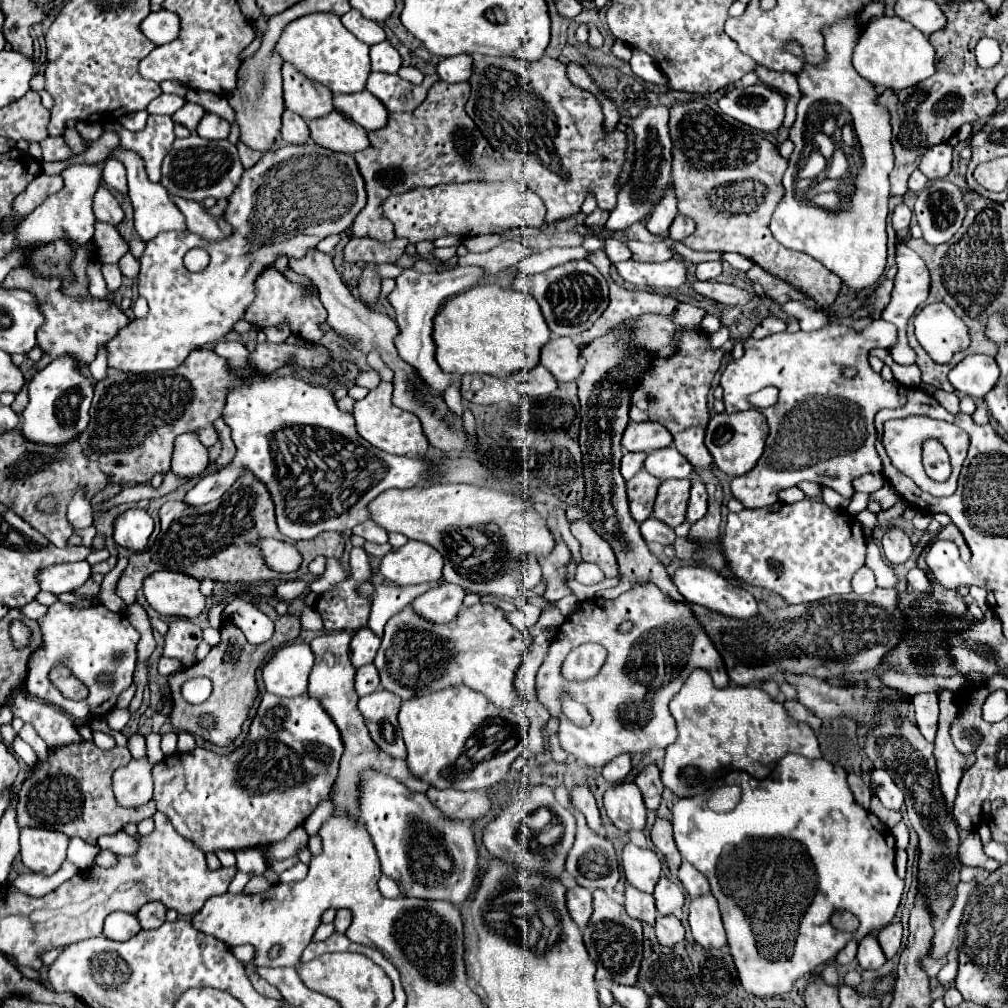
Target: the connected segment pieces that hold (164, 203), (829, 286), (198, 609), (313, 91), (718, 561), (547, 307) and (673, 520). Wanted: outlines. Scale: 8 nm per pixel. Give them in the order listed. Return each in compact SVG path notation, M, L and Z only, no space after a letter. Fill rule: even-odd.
M117 147L111 157L119 159L127 169L127 187L129 187L129 197L131 197L133 209L135 209L135 229L143 241L149 241L163 231L185 231L187 229L185 217L177 209L177 205L171 201L167 189L161 183L151 183L147 179L147 173L145 173L145 167L143 167L143 161L139 155L135 155L133 151L123 151L121 147Z
M701 101L675 103L671 107L669 129L673 139L671 177L677 209L697 223L697 231L683 243L695 251L733 251L745 255L767 273L783 279L813 299L817 307L831 307L841 289L841 279L817 259L785 249L769 231L771 215L783 197L781 177L787 169L787 159L779 155L777 147L761 133L745 133L743 125L729 123ZM697 159L707 161L697 169Z
M155 571L143 581L143 593L163 617L195 619L205 609L205 595L199 591L199 581L191 579L191 575Z
M285 61L281 65L281 75L287 109L299 113L307 121L329 115L333 111L333 93L327 87L315 83L313 79L307 79L301 71L295 71L295 67L291 67L291 63Z
M681 331L681 341L677 347L677 353L671 355L665 361L655 363L655 367L651 371L647 371L639 383L639 389L633 393L631 397L631 421L657 421L663 427L669 429L669 433L675 439L675 447L683 453L683 457L687 457L691 461L691 465L695 467L695 471L701 475L701 481L707 485L707 493L709 493L709 509L705 513L705 517L701 521L697 521L695 525L691 525L689 529L689 539L691 541L703 541L703 543L711 543L713 549L703 553L697 553L697 559L703 559L711 569L717 571L724 576L731 585L740 587L734 576L725 568L725 559L723 555L719 555L719 547L717 547L717 539L719 539L719 525L721 525L721 485L719 481L711 475L709 467L711 467L711 453L707 451L703 437L705 437L705 427L709 423L709 409L707 409L707 393L711 387L711 381L721 365L721 359L732 351L734 342L741 339L730 338L721 349L711 349L707 343L707 333L703 331Z
M587 259L567 261L559 267L553 267L537 275L519 275L513 283L513 289L531 295L539 303L551 333L561 337L587 331L603 315L603 311L609 305L607 279Z
M689 479L663 481L659 487L659 493L657 493L657 499L655 499L653 515L669 527L681 525L685 521L689 489L691 489Z

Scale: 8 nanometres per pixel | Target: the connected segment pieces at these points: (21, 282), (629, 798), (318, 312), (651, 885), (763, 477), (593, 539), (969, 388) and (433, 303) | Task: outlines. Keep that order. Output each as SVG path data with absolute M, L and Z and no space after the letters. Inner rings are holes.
M31 267L11 269L3 285L9 289L15 289L15 287L27 289L27 291L33 291L35 295L39 295L41 311L43 311L43 315L47 315L43 327L37 331L37 345L43 351L43 357L35 363L37 371L41 371L51 361L65 357L65 355L75 359L75 365L79 367L79 371L85 369L95 359L99 347L105 345L111 337L115 337L117 331L129 321L129 317L113 303L113 293L109 293L105 299L97 299L93 295L71 297L61 291L59 277L35 275L35 271Z
M635 783L609 787L605 793L605 811L621 831L643 831L647 825L647 809Z
M271 265L255 281L255 299L253 299L251 307L247 307L245 319L249 323L257 323L261 327L279 327L283 323L287 323L295 337L299 337L299 339L303 339L307 343L321 343L321 337L323 337L321 325L327 319L327 311L321 305L319 295L313 289L291 283L283 273L279 273Z
M627 843L623 849L623 871L633 887L643 893L653 893L661 877L661 859L651 849Z
M877 319L867 329L857 333L855 329L847 325L831 323L823 329L805 333L775 333L763 339L747 337L745 339L745 355L737 361L731 361L727 369L721 375L721 387L723 387L723 401L729 413L751 409L751 403L747 397L767 385L779 387L779 401L773 407L761 409L761 413L767 417L771 433L767 437L765 451L757 465L745 473L743 477L735 477L731 481L731 493L735 499L739 499L747 509L757 507L769 507L777 501L777 493L787 487L795 487L801 481L815 481L821 485L831 487L841 497L853 497L853 481L865 473L881 471L881 459L875 451L875 425L873 417L879 409L885 407L903 407L905 405L905 385L897 381L885 381L879 373L875 373L867 361L867 355L873 348L889 350L897 341L897 329L895 325ZM851 365L857 375L851 379L843 377L843 369Z
M575 519L571 523L571 533L579 539L581 549L583 549L583 561L595 563L601 567L605 577L615 577L617 571L617 559L615 553L611 551L609 543L603 541L585 519Z
M967 355L949 373L949 381L963 395L973 399L983 399L997 383L999 367L993 357L987 355Z
M457 265L451 271L441 271L441 273L427 273L421 275L413 269L405 269L399 277L397 277L397 287L395 291L389 295L389 303L393 305L397 317L397 325L399 325L399 335L395 337L395 345L399 355L403 357L403 361L411 363L419 375L427 381L427 385L437 393L445 393L449 381L453 379L453 375L443 373L441 367L435 361L435 341L433 341L433 319L439 311L439 307L443 305L445 299L467 291L471 285L477 285L477 281L485 275L483 267L475 267L475 265Z

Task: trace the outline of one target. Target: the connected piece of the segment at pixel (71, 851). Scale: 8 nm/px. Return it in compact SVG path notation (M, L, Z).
M71 837L69 849L67 849L67 861L83 871L83 869L89 869L95 865L95 857L99 851L101 851L99 845L89 845L79 837Z

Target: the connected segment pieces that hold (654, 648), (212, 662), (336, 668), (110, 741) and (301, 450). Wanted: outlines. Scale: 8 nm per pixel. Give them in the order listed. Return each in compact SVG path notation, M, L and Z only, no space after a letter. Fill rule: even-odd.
M647 583L633 587L613 601L593 597L579 603L575 613L571 613L557 629L549 655L537 671L537 695L549 713L559 719L561 747L589 767L605 767L621 753L667 749L677 739L669 701L679 693L683 679L687 679L695 667L705 669L715 687L729 685L723 659L695 619L693 611L685 603L673 601L653 583ZM623 621L633 621L635 629L621 635L617 627ZM589 641L607 649L607 659L601 671L587 681L567 681L561 675L561 663L573 647ZM563 691L569 691L573 699L585 703L593 717L589 727L575 727L567 717L563 717L559 703Z
M265 599L259 601L257 607L275 623L275 633L273 633L273 637L267 643L263 643L263 645L251 645L245 639L243 631L239 631L239 627L233 621L225 621L221 625L221 629L219 629L221 631L221 641L215 647L211 647L211 651L209 651L209 655L205 659L199 661L199 663L195 663L195 665L191 665L189 669L179 671L179 673L175 673L175 675L169 677L171 699L173 699L169 719L171 719L171 725L173 725L175 731L187 731L191 735L199 735L205 741L209 741L213 745L219 745L219 747L231 745L231 741L241 733L241 725L247 719L249 709L253 707L255 697L259 693L257 681L255 681L255 671L261 667L261 663L265 661L265 657L271 651L275 651L275 649L291 643L301 633L301 623L299 623L297 615L291 615L291 613L279 615ZM193 677L209 677L213 681L213 693L201 705L191 705L191 703L187 703L181 697L181 685L187 679L193 679ZM203 713L211 713L215 717L215 729L207 731L207 729L199 727L199 715L203 715Z
M345 631L343 633L319 635L319 637L315 637L311 641L311 651L315 655L315 665L313 665L311 675L309 675L309 695L315 697L323 705L323 709L331 715L331 719L335 723L339 723L339 731L341 731L343 743L345 743L345 753L341 757L341 769L339 769L339 777L335 781L335 789L337 789L335 791L335 803L337 803L337 813L347 811L347 813L351 813L351 817L357 819L359 817L357 779L359 779L359 773L365 767L399 779L401 783L409 785L411 791L425 793L429 789L429 783L421 781L421 779L415 779L415 775L411 775L405 761L387 757L383 751L379 751L379 747L369 737L363 715L357 709L359 695L355 693L355 687L353 687L353 683L355 683L355 667L351 665L351 659L349 659L349 641L351 641L351 633L345 633Z
M101 731L93 733L93 743L97 743L97 747L101 747L101 749L113 749L115 747L115 739L107 733L101 733Z
M219 341L215 345L215 353L227 361L229 371L237 377L237 383L227 393L227 403L223 407L223 419L231 427L233 441L237 445L237 455L233 463L221 469L215 475L207 475L199 479L199 483L187 491L187 505L205 505L209 501L219 499L245 469L253 471L257 479L261 479L275 501L277 525L279 531L289 539L313 539L321 531L345 531L369 519L367 503L375 499L379 493L391 487L415 487L429 485L433 479L429 471L433 463L427 457L397 457L383 453L363 437L357 435L355 419L351 413L345 413L337 407L333 393L325 387L309 385L295 377L267 377L251 365L249 349L239 341Z

